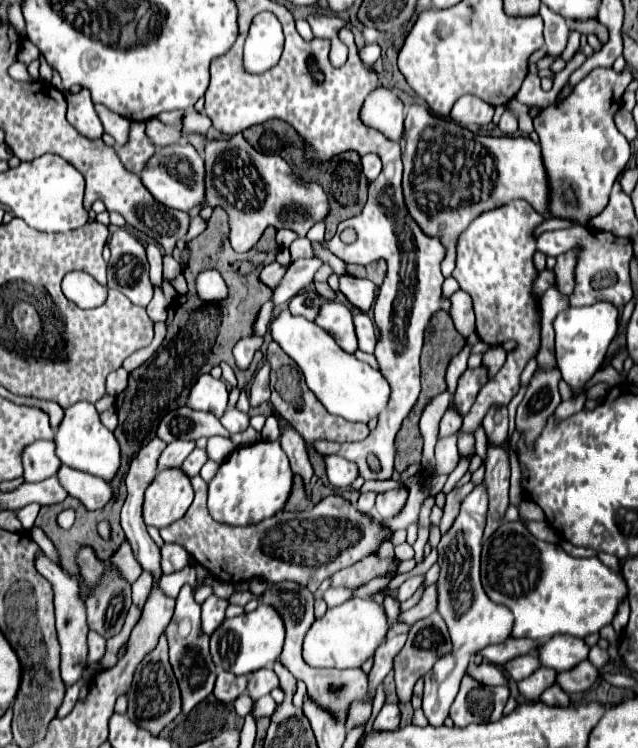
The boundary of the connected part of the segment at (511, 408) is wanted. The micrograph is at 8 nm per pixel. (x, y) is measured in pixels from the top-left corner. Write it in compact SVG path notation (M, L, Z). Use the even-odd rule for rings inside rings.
M522 386L519 389L519 392L517 395L511 400L511 402L508 404L508 417L509 417L509 435L511 436L513 431L515 430L515 416L516 416L516 410L518 405L521 403L521 400L523 400L523 396L527 390L527 386Z

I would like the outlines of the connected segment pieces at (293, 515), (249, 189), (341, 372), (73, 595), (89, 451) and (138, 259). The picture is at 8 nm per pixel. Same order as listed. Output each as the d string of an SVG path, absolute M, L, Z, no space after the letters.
M193 476L191 478L191 486L195 490L195 500L193 504L189 506L189 510L185 512L185 516L171 524L169 528L163 528L161 530L161 536L165 542L177 542L181 546L185 546L189 550L189 554L203 566L207 568L207 572L211 576L215 576L217 580L225 580L229 584L233 582L243 582L243 580L249 580L249 578L255 578L255 576L263 576L267 582L281 582L281 580L295 580L299 584L305 584L311 592L317 592L319 584L333 576L335 572L339 572L341 568L347 568L347 566L353 566L357 560L369 556L369 554L375 554L379 544L383 540L387 540L387 532L381 528L381 522L375 520L371 522L369 516L365 514L359 514L357 508L343 500L341 496L327 496L323 498L319 504L303 510L303 512L277 512L277 516L271 516L271 518L265 518L263 522L259 524L251 524L251 526L231 526L231 524L221 524L221 522L215 522L211 516L209 516L209 510L207 510L207 504L205 504L205 488L207 488L207 482L201 478L201 476Z
M235 134L229 140L207 140L205 144L205 202L221 206L229 216L229 242L235 252L251 250L267 226L289 228L305 236L309 228L329 214L325 190L315 182L297 178L281 156L265 156Z
M283 310L271 320L269 330L271 338L297 362L309 390L321 400L327 412L351 422L369 422L373 416L379 416L381 408L385 408L385 400L389 400L389 384L381 372L341 350L333 336L315 322L305 320L303 316L291 316L289 310Z
M43 550L37 552L37 556L35 556L35 568L53 586L57 636L59 636L59 644L61 644L61 676L63 676L65 684L75 684L81 678L81 672L85 668L85 660L87 660L87 632L89 632L89 628L85 628L85 606L83 606L81 596L79 596L77 580L69 578L53 560L47 558L47 554Z
M77 402L77 404L65 408L65 416L63 416L59 428L55 430L53 442L55 442L57 458L61 460L61 464L65 464L69 468L99 476L107 482L111 482L119 470L119 458L121 458L119 444L117 444L113 432L109 432L101 424L95 406L89 402Z
M123 228L109 236L111 260L107 266L107 288L121 290L133 304L147 306L153 298L149 262L145 248Z

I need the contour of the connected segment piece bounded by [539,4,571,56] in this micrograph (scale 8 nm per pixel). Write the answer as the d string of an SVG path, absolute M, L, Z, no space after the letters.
M541 4L541 10L539 10L543 22L545 22L545 48L549 54L553 56L561 56L565 44L567 44L567 34L569 34L569 24L563 16L555 14L553 10L549 10L545 4Z

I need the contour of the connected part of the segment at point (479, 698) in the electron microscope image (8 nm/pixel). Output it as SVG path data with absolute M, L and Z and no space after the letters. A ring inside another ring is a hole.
M463 676L459 694L451 706L451 718L455 726L461 728L481 722L497 722L503 716L507 698L507 686L485 686L477 684L477 680L469 676Z

